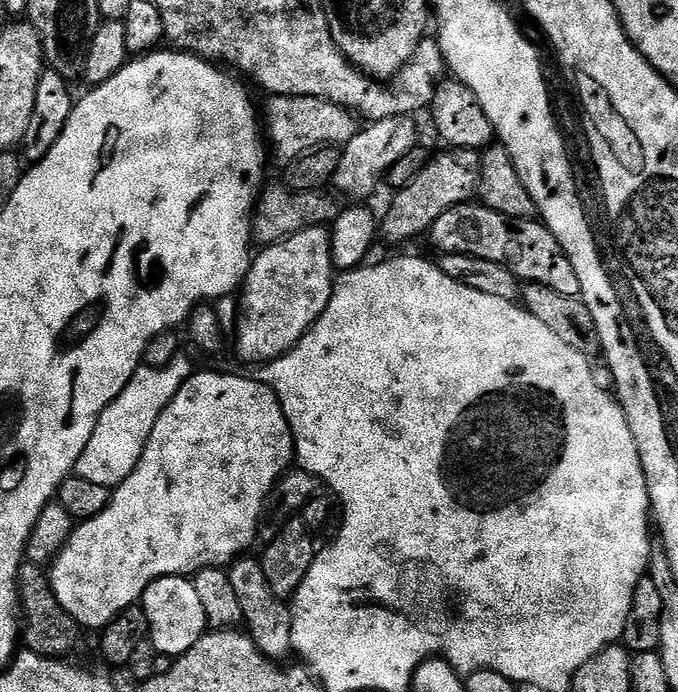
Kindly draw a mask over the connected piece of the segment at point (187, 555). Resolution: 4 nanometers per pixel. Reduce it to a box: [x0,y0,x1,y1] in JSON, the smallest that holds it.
[50,372,296,630]

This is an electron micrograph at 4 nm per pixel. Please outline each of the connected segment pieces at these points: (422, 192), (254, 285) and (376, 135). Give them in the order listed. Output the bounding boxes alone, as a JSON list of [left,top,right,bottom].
[[382,148,480,244],[236,227,333,366],[332,116,418,202]]

